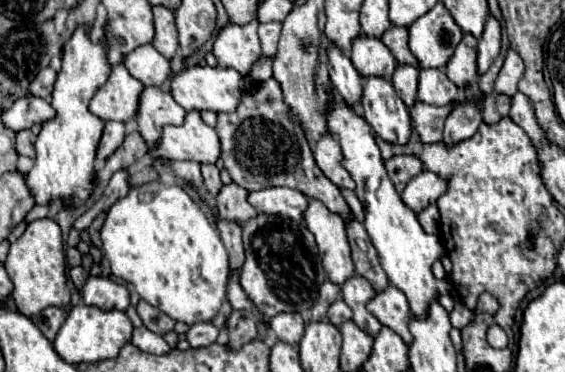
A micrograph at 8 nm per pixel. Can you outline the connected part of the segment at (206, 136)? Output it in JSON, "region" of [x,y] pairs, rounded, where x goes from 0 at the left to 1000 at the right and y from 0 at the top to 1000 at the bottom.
{"region":[[[335,296],[320,339],[292,339],[292,349],[285,349],[278,403],[260,403],[260,414],[267,425],[345,430],[352,441],[384,435],[388,366],[356,323],[349,296]]]}

